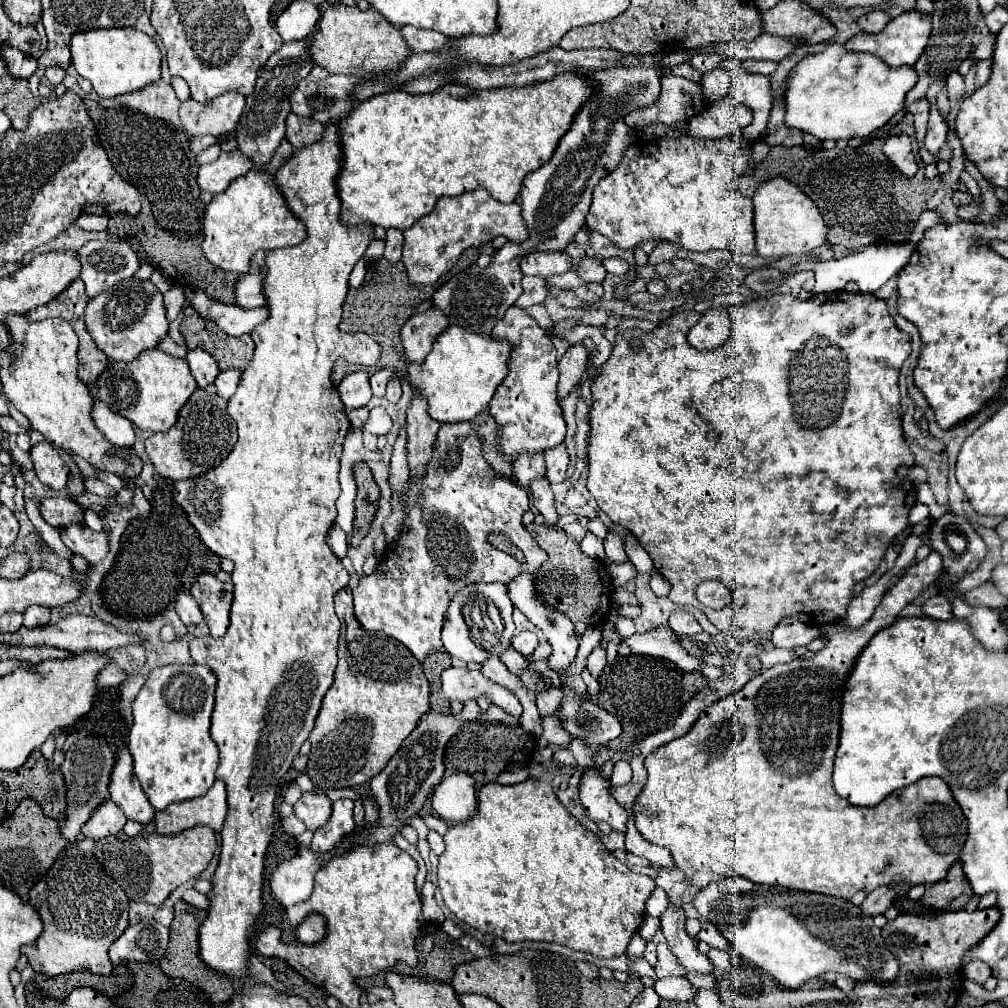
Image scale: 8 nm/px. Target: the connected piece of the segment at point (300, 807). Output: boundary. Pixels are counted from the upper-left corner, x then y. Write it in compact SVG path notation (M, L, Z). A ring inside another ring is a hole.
M303 792L301 800L293 806L295 808L295 816L299 820L305 822L305 826L315 832L317 828L321 828L329 816L331 816L331 800L327 794L323 792Z

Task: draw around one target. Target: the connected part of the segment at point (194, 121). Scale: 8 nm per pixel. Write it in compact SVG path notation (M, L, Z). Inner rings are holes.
M227 92L205 104L195 102L193 98L181 102L179 118L189 138L205 134L223 136L235 130L243 108L245 108L245 98L237 92Z

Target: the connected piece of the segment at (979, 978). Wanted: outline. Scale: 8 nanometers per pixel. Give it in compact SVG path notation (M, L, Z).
M975 960L975 962L969 962L969 964L965 966L965 976L967 976L969 980L977 982L977 984L983 984L983 982L991 976L991 968L989 968L985 962Z

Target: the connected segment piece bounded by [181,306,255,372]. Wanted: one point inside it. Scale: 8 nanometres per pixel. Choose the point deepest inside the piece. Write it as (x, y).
(229, 352)

